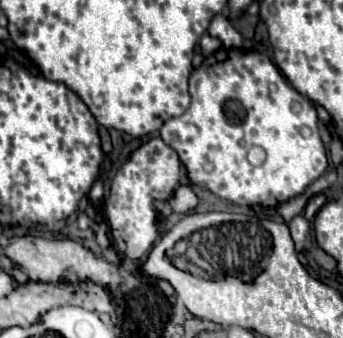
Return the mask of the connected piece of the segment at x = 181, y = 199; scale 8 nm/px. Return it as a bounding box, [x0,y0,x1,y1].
[169,187,197,213]

